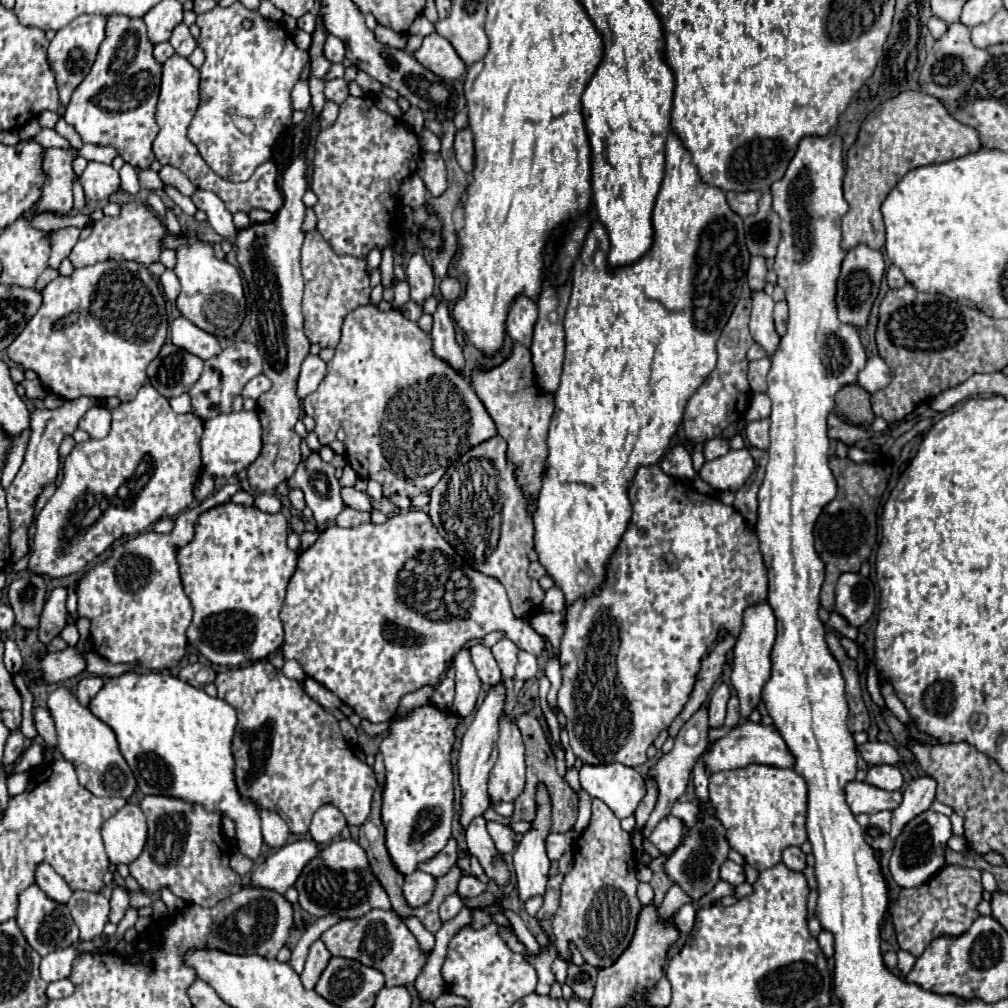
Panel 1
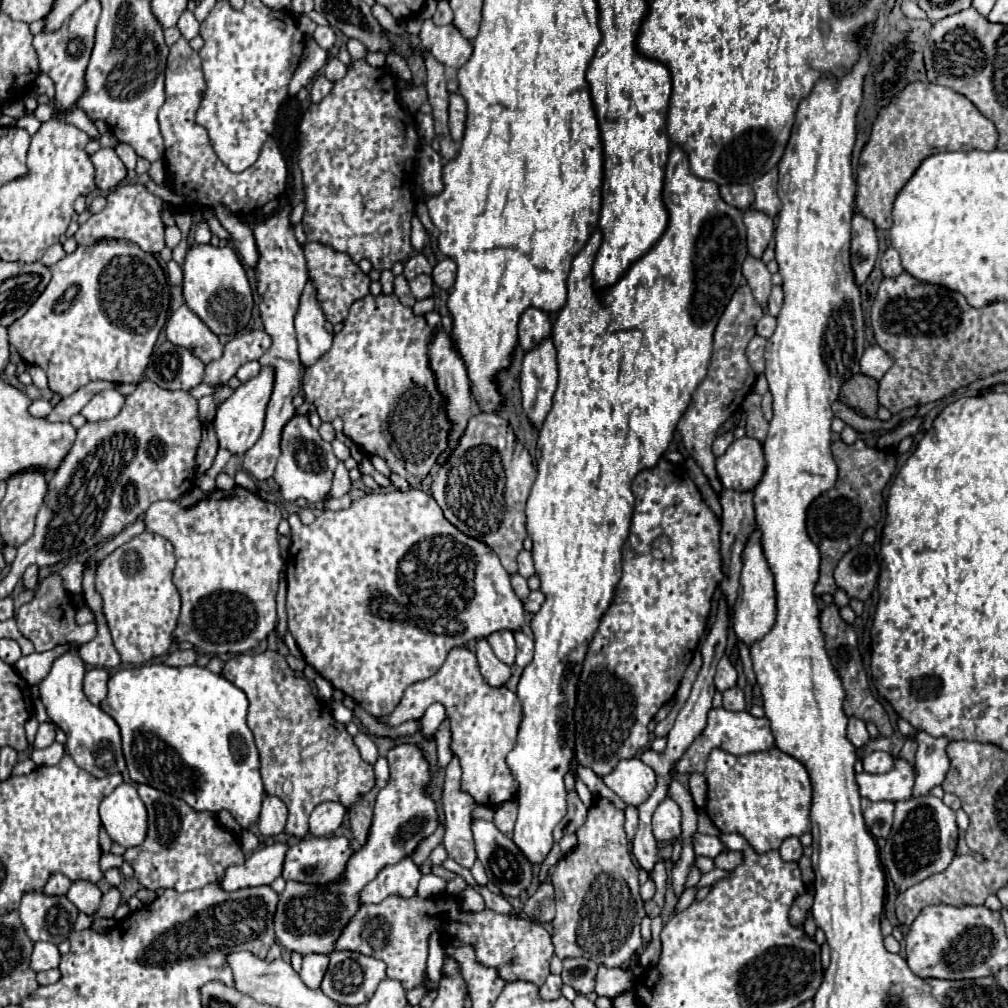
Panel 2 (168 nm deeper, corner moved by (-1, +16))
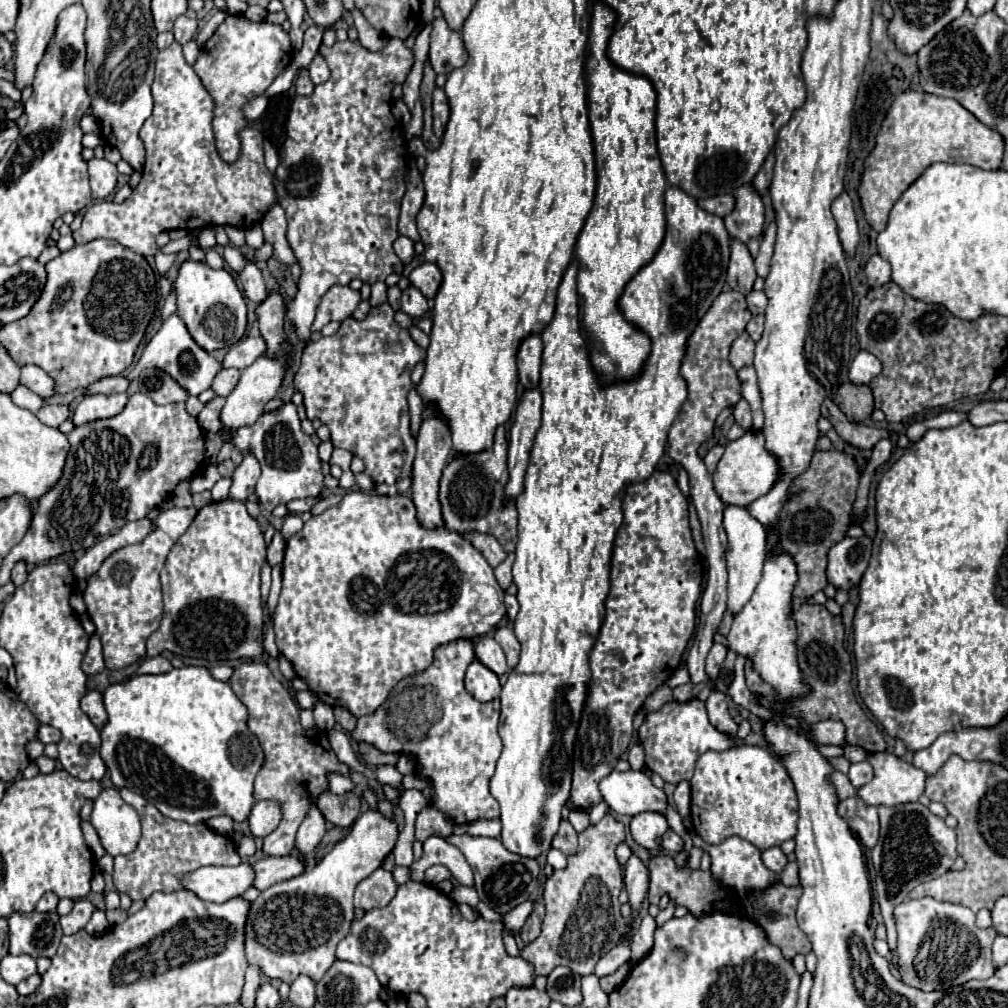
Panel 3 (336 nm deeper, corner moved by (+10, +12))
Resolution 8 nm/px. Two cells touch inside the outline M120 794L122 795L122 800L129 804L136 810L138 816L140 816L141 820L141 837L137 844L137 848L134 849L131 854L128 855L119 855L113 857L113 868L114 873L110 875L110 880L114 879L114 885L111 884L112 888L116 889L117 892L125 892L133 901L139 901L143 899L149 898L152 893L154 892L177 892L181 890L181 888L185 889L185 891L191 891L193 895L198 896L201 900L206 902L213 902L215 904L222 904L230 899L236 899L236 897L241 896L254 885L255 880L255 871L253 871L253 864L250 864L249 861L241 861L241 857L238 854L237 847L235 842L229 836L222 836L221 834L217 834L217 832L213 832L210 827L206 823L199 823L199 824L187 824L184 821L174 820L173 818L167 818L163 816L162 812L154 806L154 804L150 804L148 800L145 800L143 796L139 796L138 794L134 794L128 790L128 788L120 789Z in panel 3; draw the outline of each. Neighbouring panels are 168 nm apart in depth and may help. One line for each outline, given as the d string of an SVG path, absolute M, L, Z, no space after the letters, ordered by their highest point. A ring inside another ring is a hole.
M128 788L120 789L122 800L136 810L141 820L141 837L131 854L113 857L114 873L110 875L110 880L114 879L112 888L117 892L125 892L133 901L149 898L154 892L177 892L181 890L181 879L186 877L189 872L194 872L204 866L238 866L241 857L238 854L235 842L229 836L222 836L213 832L206 823L187 824L184 821L174 820L163 816L162 812L145 800L143 796L134 794Z
M249 861L238 866L204 866L181 879L181 887L206 902L222 904L236 899L254 885L255 871Z

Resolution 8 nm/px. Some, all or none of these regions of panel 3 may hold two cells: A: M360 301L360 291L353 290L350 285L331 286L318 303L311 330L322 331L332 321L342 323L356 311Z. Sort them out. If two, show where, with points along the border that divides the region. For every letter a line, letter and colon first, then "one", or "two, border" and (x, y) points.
A: one

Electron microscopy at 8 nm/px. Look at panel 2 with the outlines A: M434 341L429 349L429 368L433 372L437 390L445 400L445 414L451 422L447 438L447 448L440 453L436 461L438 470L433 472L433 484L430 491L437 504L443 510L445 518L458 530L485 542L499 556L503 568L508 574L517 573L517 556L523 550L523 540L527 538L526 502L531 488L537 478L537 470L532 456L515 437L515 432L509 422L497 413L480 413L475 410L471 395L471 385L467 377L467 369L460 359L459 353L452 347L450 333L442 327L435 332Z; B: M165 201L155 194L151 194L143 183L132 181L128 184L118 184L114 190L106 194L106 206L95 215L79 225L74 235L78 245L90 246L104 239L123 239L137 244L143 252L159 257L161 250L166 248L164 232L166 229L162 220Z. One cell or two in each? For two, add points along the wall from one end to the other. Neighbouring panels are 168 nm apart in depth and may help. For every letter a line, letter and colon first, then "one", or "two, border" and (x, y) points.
A: two, border (475, 410), (468, 419), (463, 434), (454, 450), (446, 461), (438, 467)
B: one

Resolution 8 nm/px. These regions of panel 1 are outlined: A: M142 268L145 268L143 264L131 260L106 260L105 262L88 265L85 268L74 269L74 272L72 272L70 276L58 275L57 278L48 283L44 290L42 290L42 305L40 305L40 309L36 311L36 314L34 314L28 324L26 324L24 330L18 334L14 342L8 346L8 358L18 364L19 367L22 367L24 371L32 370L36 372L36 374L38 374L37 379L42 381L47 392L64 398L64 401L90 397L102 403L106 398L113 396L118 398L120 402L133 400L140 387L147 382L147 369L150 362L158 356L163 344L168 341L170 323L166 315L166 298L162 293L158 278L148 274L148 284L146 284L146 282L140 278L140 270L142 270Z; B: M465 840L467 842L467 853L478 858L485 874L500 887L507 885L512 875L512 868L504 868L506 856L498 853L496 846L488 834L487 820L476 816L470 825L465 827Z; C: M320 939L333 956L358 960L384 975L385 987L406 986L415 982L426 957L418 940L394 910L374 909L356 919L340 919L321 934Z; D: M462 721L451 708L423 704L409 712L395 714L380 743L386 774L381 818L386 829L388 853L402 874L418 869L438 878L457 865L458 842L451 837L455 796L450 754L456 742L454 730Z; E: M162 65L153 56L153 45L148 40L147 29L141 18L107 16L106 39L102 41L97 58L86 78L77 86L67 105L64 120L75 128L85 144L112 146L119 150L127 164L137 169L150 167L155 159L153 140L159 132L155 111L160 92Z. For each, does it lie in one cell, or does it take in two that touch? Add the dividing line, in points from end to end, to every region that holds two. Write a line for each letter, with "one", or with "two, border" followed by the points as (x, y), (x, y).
A: one
B: one
C: one
D: two, border (451, 837), (436, 855), (422, 861), (417, 868)
E: one

